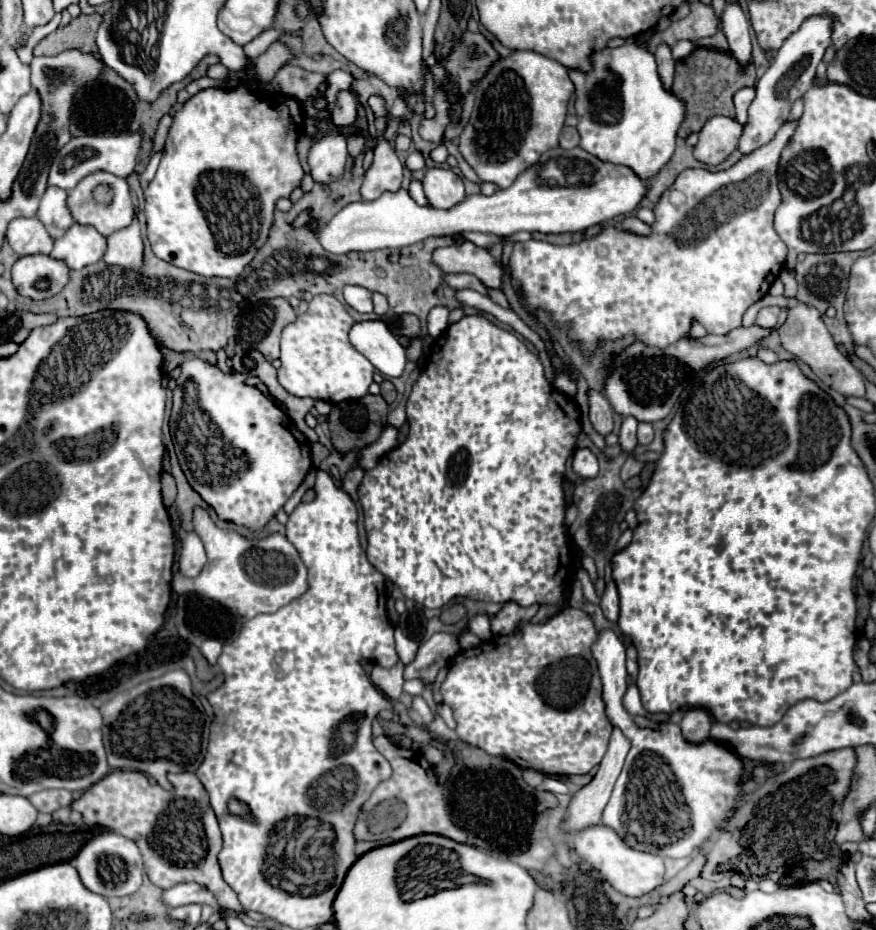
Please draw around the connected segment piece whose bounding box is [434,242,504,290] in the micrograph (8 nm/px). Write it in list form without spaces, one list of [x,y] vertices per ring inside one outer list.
[[[462,242],[456,246],[434,250],[434,262],[442,268],[442,272],[452,272],[452,274],[468,272],[478,276],[482,284],[486,284],[488,288],[494,290],[502,288],[504,272],[500,260],[472,242]]]

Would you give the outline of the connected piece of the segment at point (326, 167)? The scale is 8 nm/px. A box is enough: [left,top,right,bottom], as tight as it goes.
[308,124,346,184]

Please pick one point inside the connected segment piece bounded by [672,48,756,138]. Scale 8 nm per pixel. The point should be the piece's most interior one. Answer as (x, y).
(707, 79)

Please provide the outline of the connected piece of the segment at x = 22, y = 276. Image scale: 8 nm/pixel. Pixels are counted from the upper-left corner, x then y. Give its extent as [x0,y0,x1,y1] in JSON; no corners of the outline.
[12,254,70,300]

